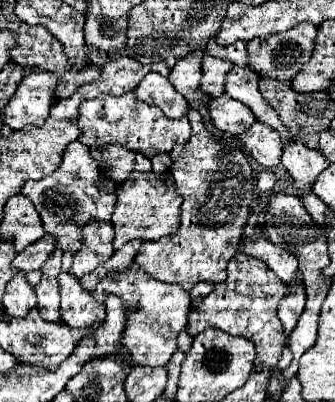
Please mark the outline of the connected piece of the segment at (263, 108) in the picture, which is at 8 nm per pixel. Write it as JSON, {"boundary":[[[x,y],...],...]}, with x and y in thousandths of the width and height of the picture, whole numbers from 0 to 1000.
{"boundary":[[[701,162],[696,177],[678,192],[672,226],[678,226],[684,241],[731,256],[755,276],[767,301],[779,301],[785,311],[803,311],[809,321],[827,321],[839,331],[839,346],[863,356],[863,346],[869,346],[863,321],[851,321],[851,311],[839,311],[839,296],[827,291],[827,276],[779,241],[773,192],[761,192],[761,182],[749,172]]]}

